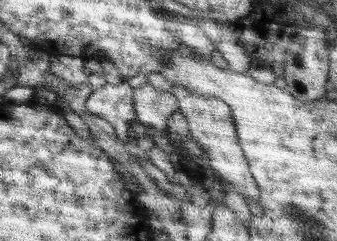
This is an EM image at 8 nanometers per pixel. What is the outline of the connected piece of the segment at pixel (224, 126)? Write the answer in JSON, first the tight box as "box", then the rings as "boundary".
{"box":[171,84,259,202],"boundary":[[[180,84],[174,85],[171,93],[178,102],[178,111],[186,118],[190,132],[189,139],[203,148],[204,156],[210,160],[209,165],[220,178],[220,182],[242,194],[244,198],[252,198],[259,202],[259,189],[250,173],[249,162],[241,149],[230,108],[219,98],[198,96]]]}

